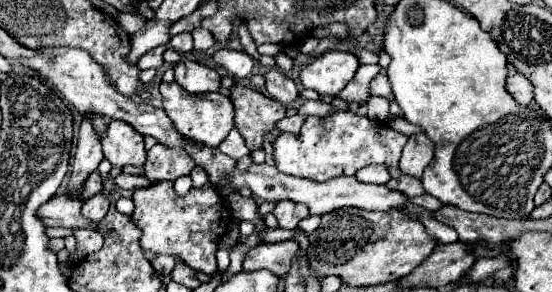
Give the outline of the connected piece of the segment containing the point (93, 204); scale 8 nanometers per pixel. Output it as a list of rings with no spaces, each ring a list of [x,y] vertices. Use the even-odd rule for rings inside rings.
[[[99,193],[99,195],[93,195],[91,199],[87,199],[83,203],[83,209],[81,209],[81,215],[87,219],[87,221],[101,221],[105,215],[107,215],[107,209],[109,209],[111,201],[107,195]]]

